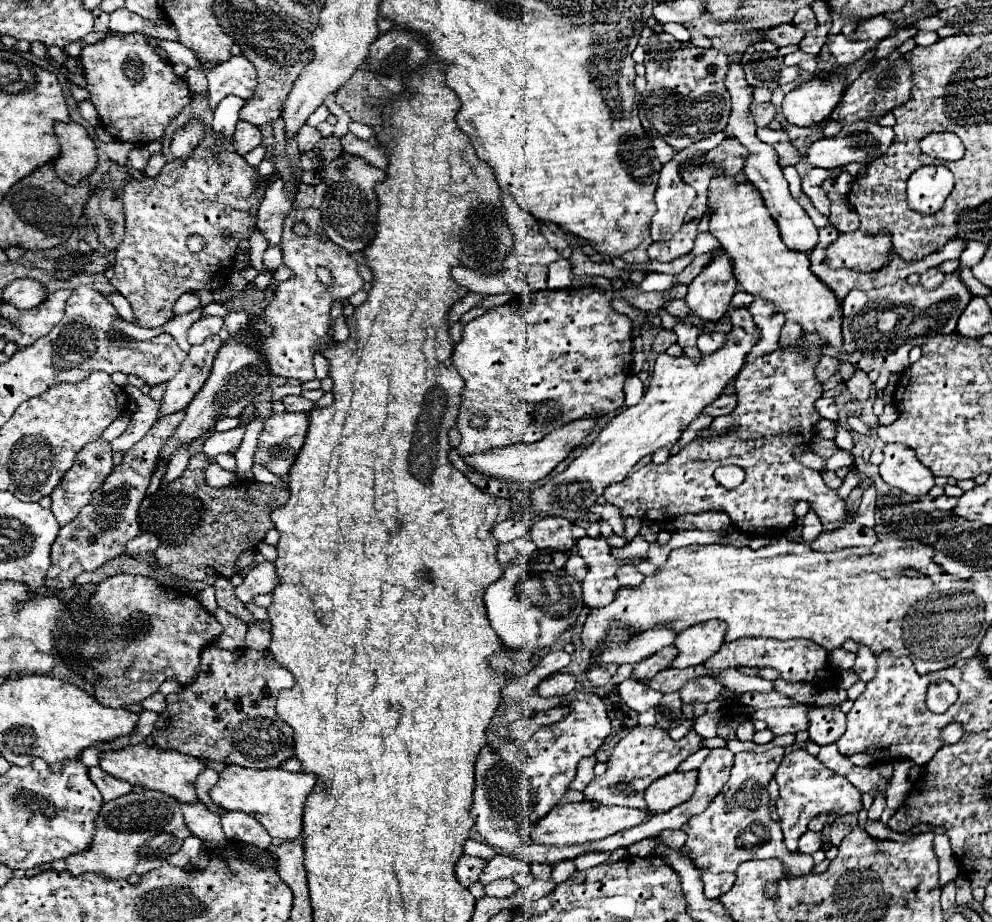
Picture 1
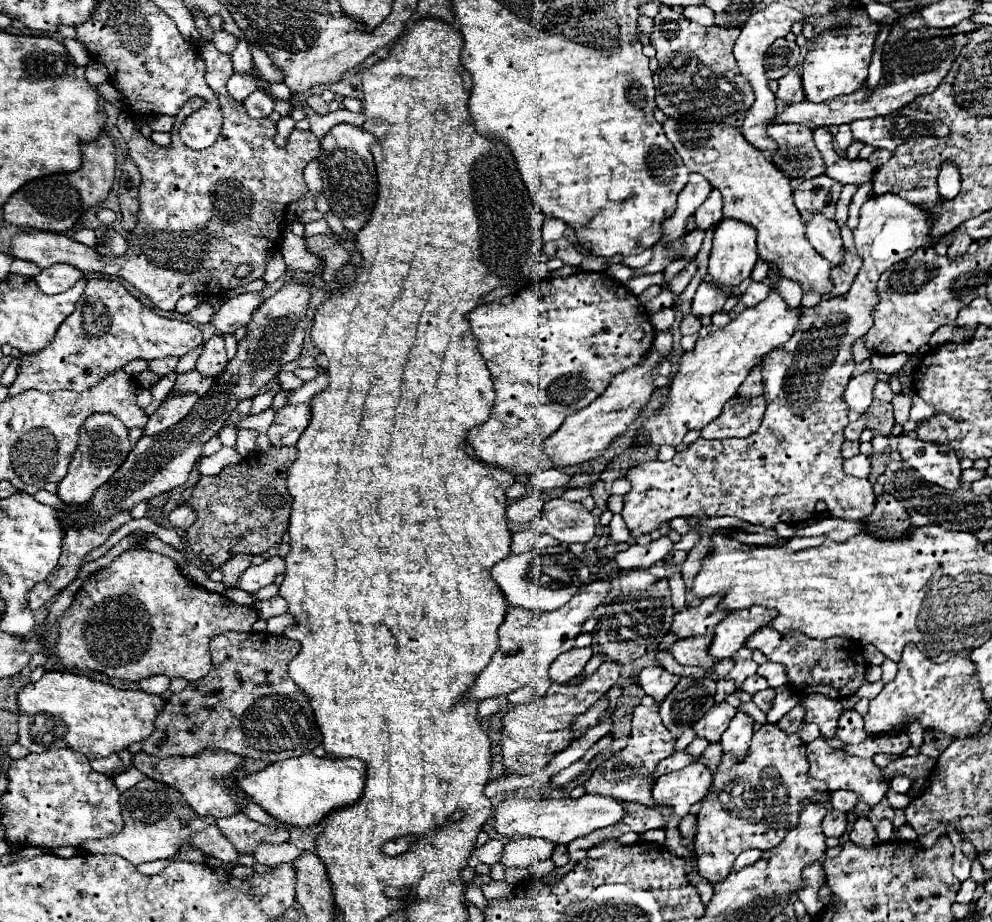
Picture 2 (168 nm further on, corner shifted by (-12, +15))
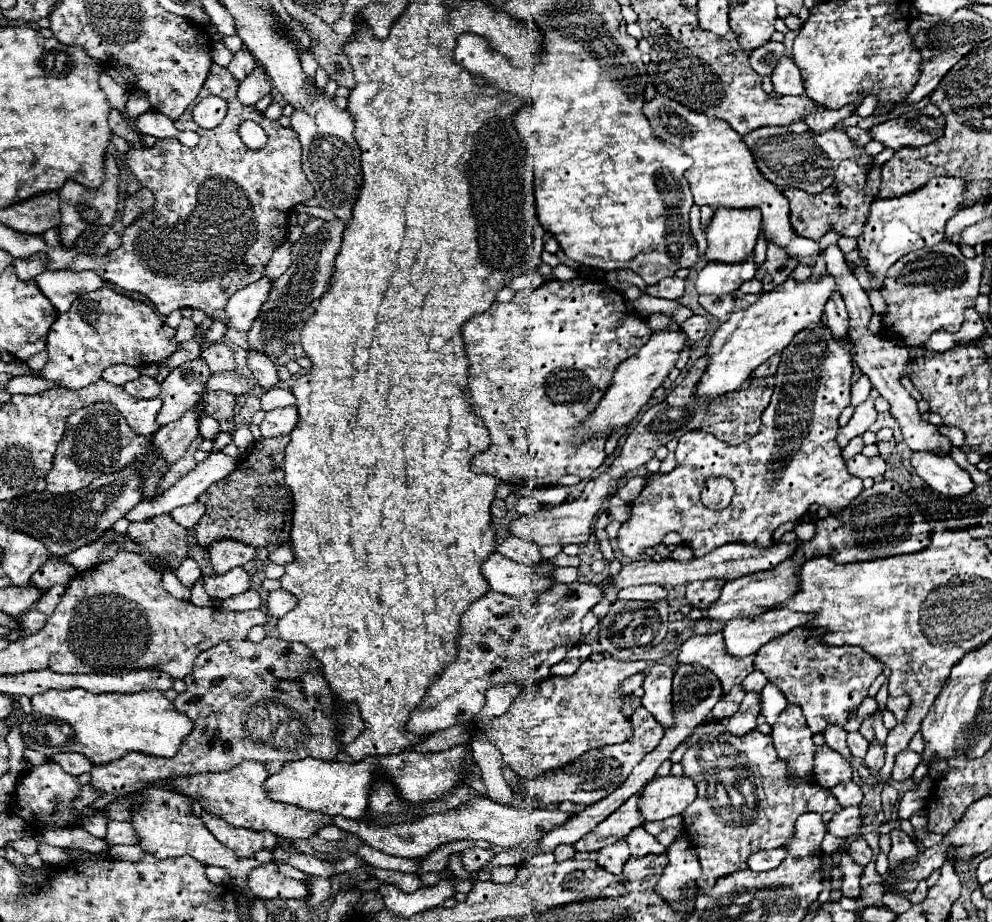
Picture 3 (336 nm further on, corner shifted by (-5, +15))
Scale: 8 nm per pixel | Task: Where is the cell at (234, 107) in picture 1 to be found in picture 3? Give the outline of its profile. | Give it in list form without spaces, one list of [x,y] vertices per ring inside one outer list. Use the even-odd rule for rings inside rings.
[[[241,49],[241,51],[237,51],[237,53],[233,55],[233,59],[231,59],[231,63],[227,65],[227,69],[229,69],[239,81],[243,81],[243,77],[247,77],[247,75],[255,69],[255,57],[253,57],[249,51]]]

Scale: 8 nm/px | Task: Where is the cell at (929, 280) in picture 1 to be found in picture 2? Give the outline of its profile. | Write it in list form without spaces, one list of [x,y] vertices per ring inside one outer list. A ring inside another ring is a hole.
[[[962,235],[962,237],[956,237],[954,241],[952,241],[952,245],[948,247],[948,257],[960,257],[960,255],[964,255],[966,253],[966,249],[968,249],[968,245],[972,243],[972,239],[970,237],[966,237],[966,235]]]

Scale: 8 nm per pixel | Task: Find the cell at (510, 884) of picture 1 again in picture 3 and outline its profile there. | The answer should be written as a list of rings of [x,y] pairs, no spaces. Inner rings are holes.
[[[513,865],[495,867],[495,869],[493,869],[493,877],[491,877],[491,881],[495,881],[495,883],[511,883],[511,881],[515,879],[515,873],[517,873],[517,869],[515,869]]]

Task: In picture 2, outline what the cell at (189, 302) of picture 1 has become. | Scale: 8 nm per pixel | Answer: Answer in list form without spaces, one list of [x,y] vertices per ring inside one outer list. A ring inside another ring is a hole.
[[[186,295],[186,297],[180,297],[180,301],[178,301],[178,305],[176,305],[176,311],[178,313],[190,313],[196,305],[200,305],[202,303],[202,295]]]

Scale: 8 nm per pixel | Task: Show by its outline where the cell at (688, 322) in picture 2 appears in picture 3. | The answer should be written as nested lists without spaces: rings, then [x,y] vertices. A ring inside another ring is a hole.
[[[693,315],[691,319],[687,319],[681,329],[685,331],[685,335],[695,343],[695,341],[701,341],[709,335],[709,319],[703,317],[703,315]]]

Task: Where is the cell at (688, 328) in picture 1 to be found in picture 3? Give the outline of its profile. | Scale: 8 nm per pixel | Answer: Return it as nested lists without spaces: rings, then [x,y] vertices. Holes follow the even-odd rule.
[[[753,257],[741,263],[721,263],[721,261],[711,261],[705,265],[703,271],[699,271],[699,277],[695,281],[697,291],[711,293],[711,295],[725,295],[733,293],[741,287],[741,283],[749,281],[755,277],[757,265]]]

